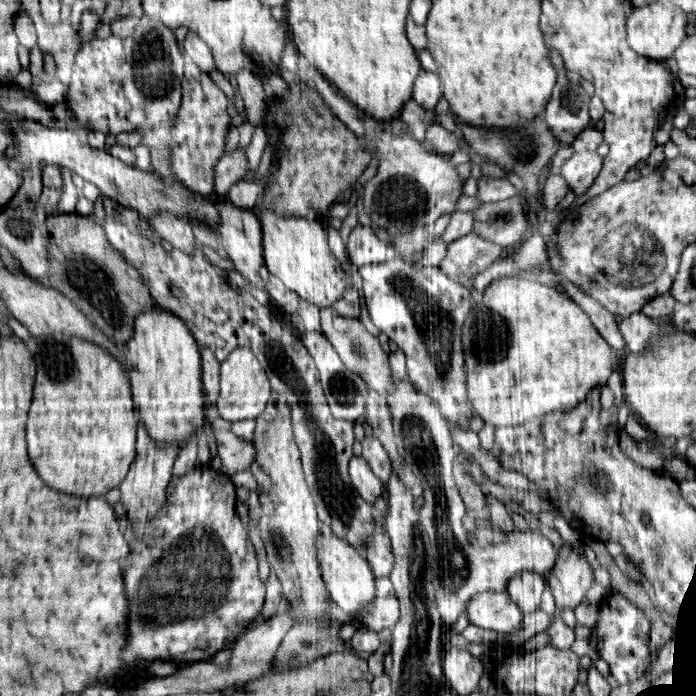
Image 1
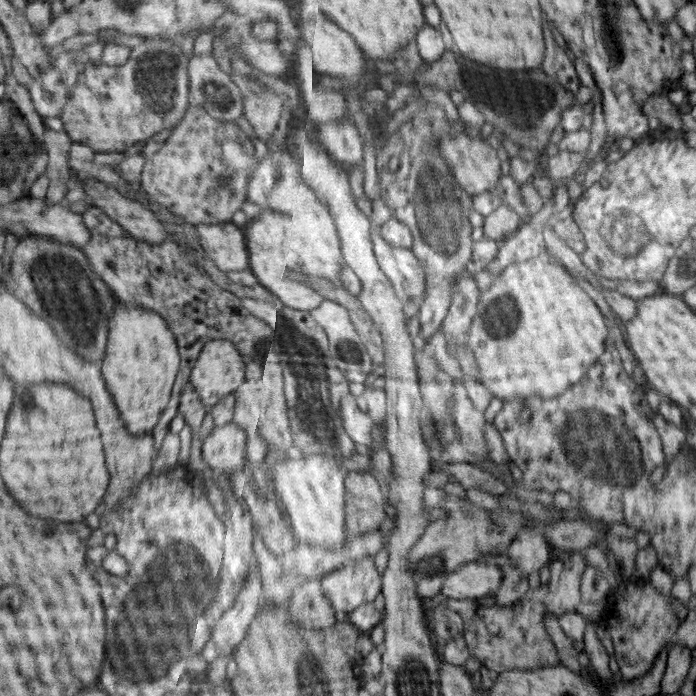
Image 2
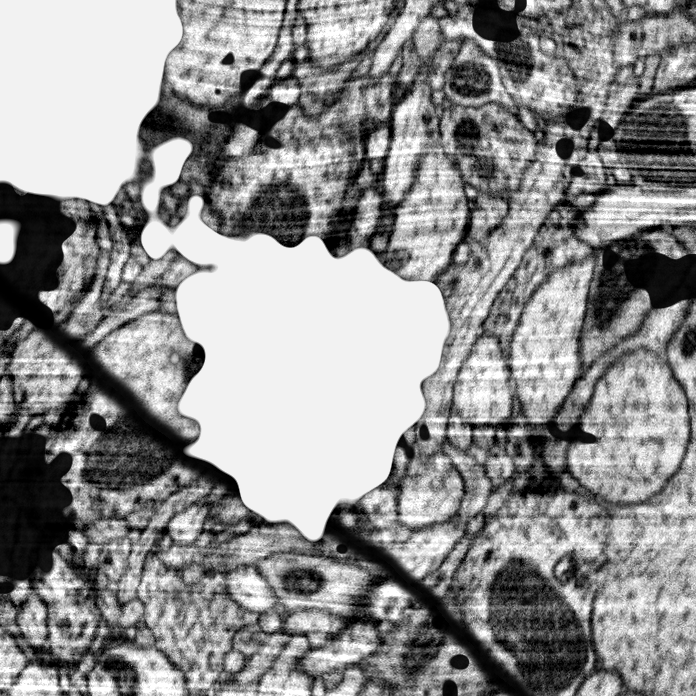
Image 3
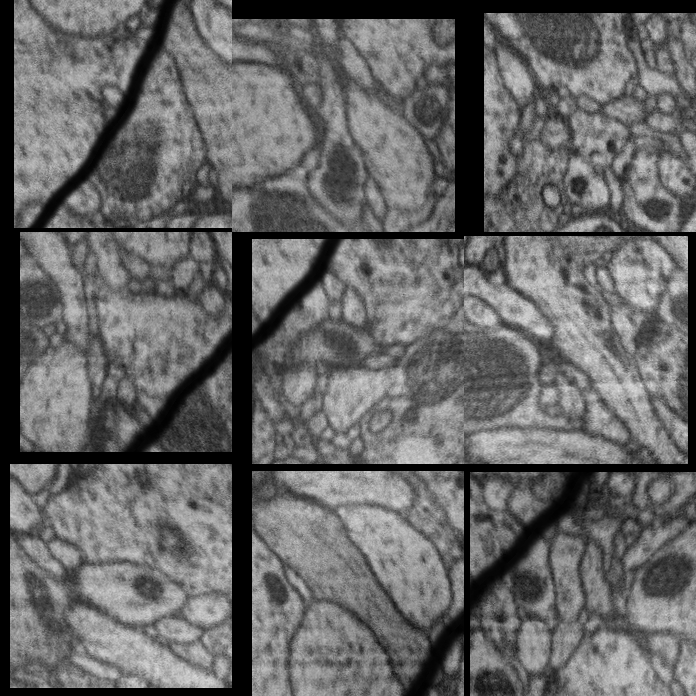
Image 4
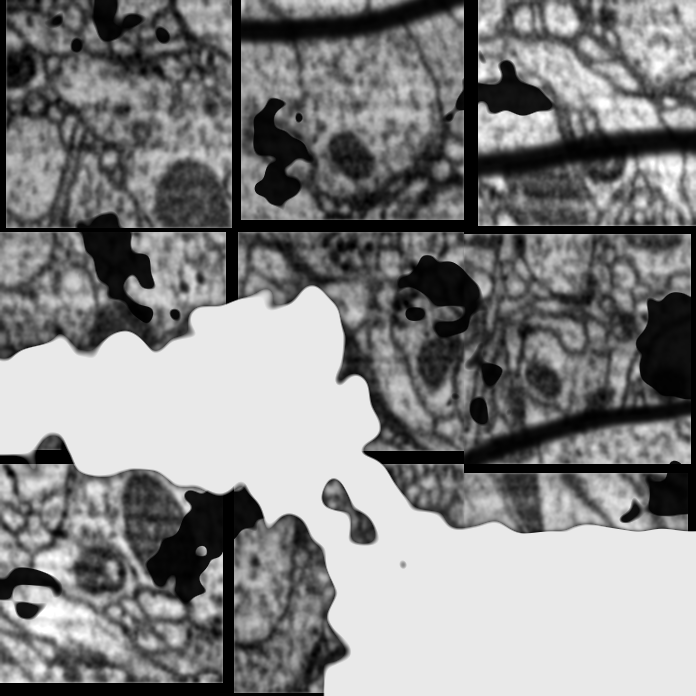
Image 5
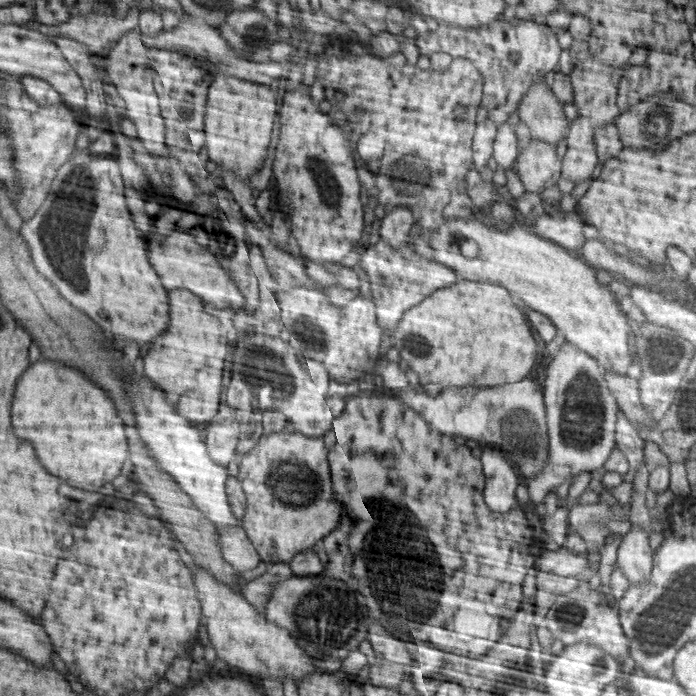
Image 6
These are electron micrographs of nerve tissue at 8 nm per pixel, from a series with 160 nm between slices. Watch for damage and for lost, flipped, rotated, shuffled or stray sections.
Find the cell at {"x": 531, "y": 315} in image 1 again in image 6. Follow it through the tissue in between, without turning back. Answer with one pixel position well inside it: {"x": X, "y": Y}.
{"x": 468, "y": 334}

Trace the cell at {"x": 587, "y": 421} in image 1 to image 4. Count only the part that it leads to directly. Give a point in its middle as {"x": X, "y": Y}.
{"x": 563, "y": 36}

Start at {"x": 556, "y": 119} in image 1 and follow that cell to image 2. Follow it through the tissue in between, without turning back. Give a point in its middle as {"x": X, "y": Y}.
{"x": 558, "y": 67}

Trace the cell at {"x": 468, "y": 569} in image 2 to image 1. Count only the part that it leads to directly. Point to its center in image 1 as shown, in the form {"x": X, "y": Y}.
{"x": 498, "y": 612}

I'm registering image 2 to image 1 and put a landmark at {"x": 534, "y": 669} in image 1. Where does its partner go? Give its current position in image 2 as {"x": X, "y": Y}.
{"x": 534, "y": 648}

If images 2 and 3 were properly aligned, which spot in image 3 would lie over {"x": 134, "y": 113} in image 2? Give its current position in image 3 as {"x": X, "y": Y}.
{"x": 539, "y": 104}

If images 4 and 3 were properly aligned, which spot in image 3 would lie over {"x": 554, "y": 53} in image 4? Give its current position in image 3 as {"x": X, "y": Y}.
{"x": 151, "y": 474}

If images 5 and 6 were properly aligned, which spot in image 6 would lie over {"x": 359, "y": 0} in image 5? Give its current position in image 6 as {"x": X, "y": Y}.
{"x": 119, "y": 459}

